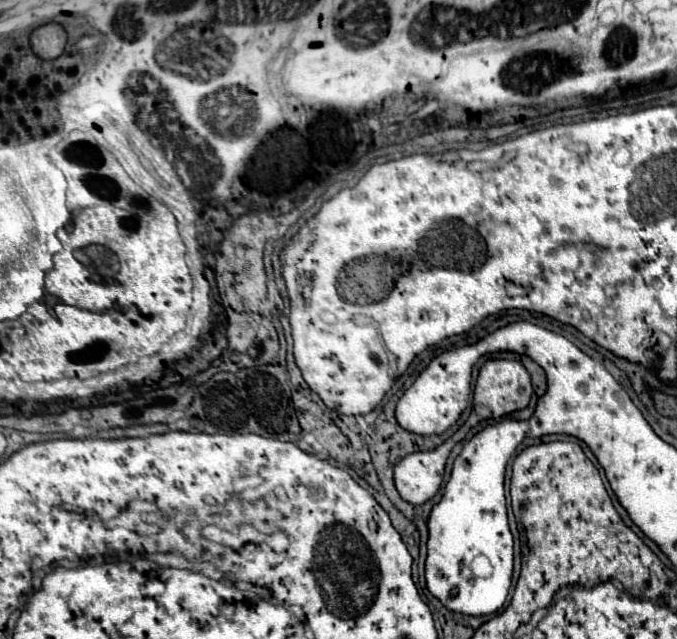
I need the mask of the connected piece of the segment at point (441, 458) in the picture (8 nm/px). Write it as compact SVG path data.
M471 412L469 420L467 420L447 442L443 442L441 446L437 446L435 450L429 450L429 452L413 452L413 454L405 456L405 458L395 466L393 480L395 480L395 486L397 486L397 490L399 490L399 494L401 494L401 498L403 498L405 502L409 502L409 504L423 504L423 502L431 500L431 498L437 494L437 490L439 490L439 486L441 486L441 482L443 482L443 472L445 472L445 462L447 462L449 452L453 450L453 446L455 446L457 442L461 442L461 440L467 436L467 432L469 432L477 422L479 422L479 416L477 416L475 412Z

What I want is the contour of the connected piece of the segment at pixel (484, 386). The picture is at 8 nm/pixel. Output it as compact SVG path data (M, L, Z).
M487 360L479 370L473 400L475 400L475 404L487 406L495 418L501 418L501 416L511 414L515 410L527 408L531 394L533 394L531 376L519 360Z

